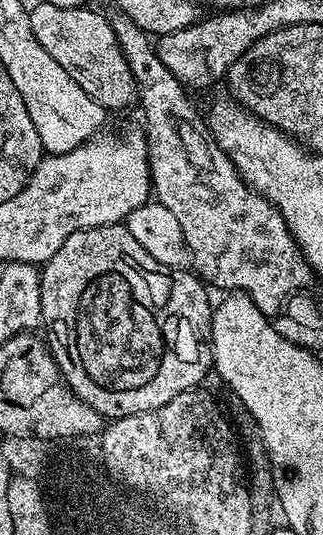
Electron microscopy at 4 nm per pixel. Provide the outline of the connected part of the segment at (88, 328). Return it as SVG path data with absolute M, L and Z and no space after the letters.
M117 224L114 226L99 226L89 230L79 230L74 232L50 256L48 262L43 263L40 270L40 287L42 288L42 326L46 333L48 349L52 351L54 360L58 364L61 375L68 387L71 388L73 395L79 401L85 402L95 413L102 415L105 420L115 420L134 416L138 412L150 412L187 390L195 390L201 385L200 382L207 376L208 370L213 369L212 365L212 311L213 303L208 303L209 287L195 273L188 270L175 270L166 264L158 264L134 236L130 236L127 225Z

